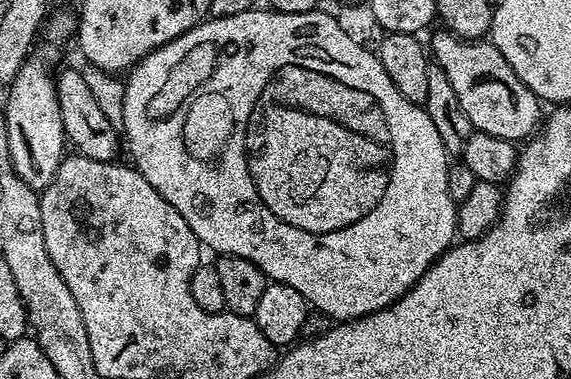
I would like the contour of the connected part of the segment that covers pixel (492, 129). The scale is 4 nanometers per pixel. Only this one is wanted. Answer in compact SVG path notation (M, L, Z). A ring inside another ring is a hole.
M438 31L433 47L431 43L432 58L447 73L447 81L455 88L455 97L459 97L459 105L467 113L474 132L512 141L528 140L543 122L542 100L507 65L503 53L492 41L470 41L460 39L452 31Z

